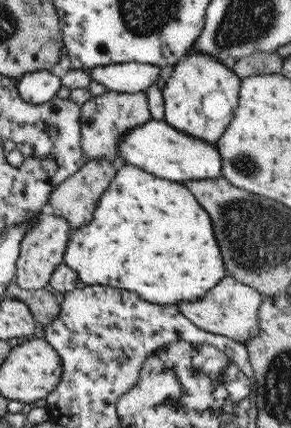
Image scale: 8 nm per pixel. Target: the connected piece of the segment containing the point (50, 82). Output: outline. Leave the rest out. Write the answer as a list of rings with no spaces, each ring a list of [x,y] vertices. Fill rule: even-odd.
[[[47,70],[32,71],[17,78],[16,90],[23,101],[39,105],[56,96],[61,80]]]

